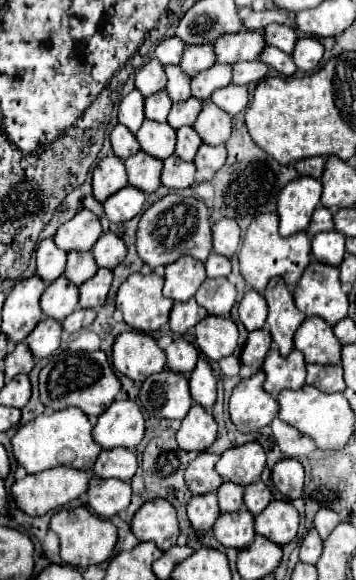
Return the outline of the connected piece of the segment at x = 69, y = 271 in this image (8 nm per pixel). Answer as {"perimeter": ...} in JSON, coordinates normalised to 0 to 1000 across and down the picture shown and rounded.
{"perimeter":[[[194,434],[188,438],[188,459],[183,459],[183,479],[205,486],[211,493],[228,493],[256,476],[272,472],[267,448],[256,445],[256,434]]]}

